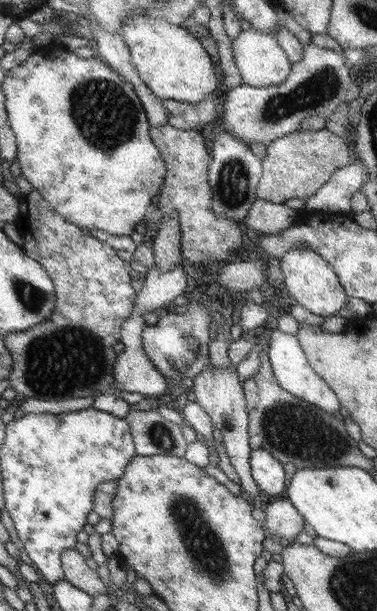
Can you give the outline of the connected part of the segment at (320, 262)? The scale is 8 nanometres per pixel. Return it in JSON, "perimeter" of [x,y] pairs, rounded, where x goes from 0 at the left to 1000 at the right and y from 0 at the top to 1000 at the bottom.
{"perimeter":[[[820,404],[772,408],[743,424],[740,440],[751,447],[767,483],[788,493],[788,498],[820,506],[825,512],[870,520],[889,517],[902,506],[920,501],[926,486],[907,463],[899,463],[897,448],[889,447],[875,429],[846,414],[836,414],[830,408]]]}

